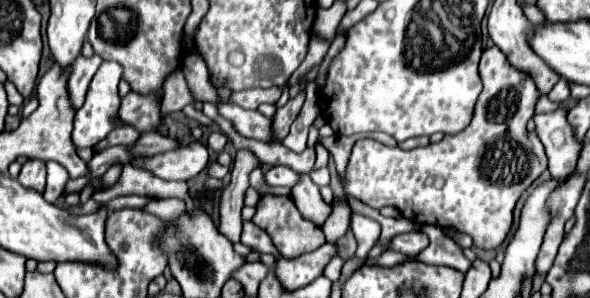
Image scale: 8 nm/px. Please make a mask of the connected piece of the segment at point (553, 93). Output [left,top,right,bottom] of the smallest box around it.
[548,80,570,102]

